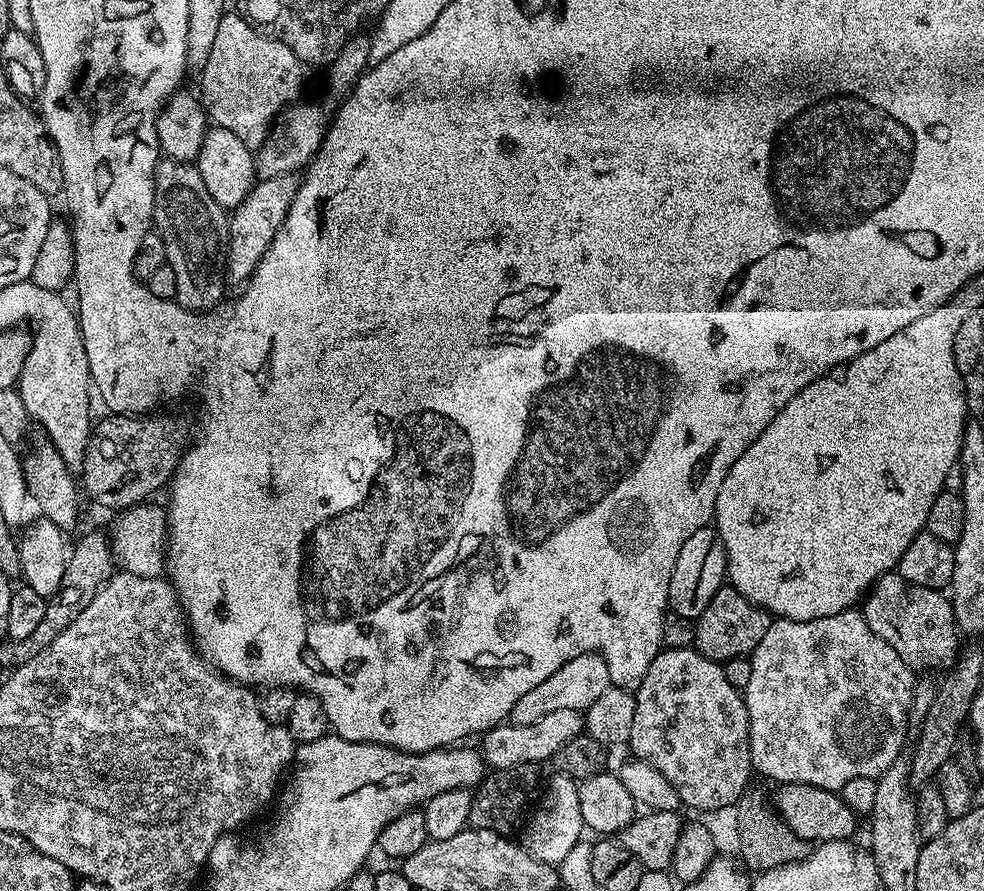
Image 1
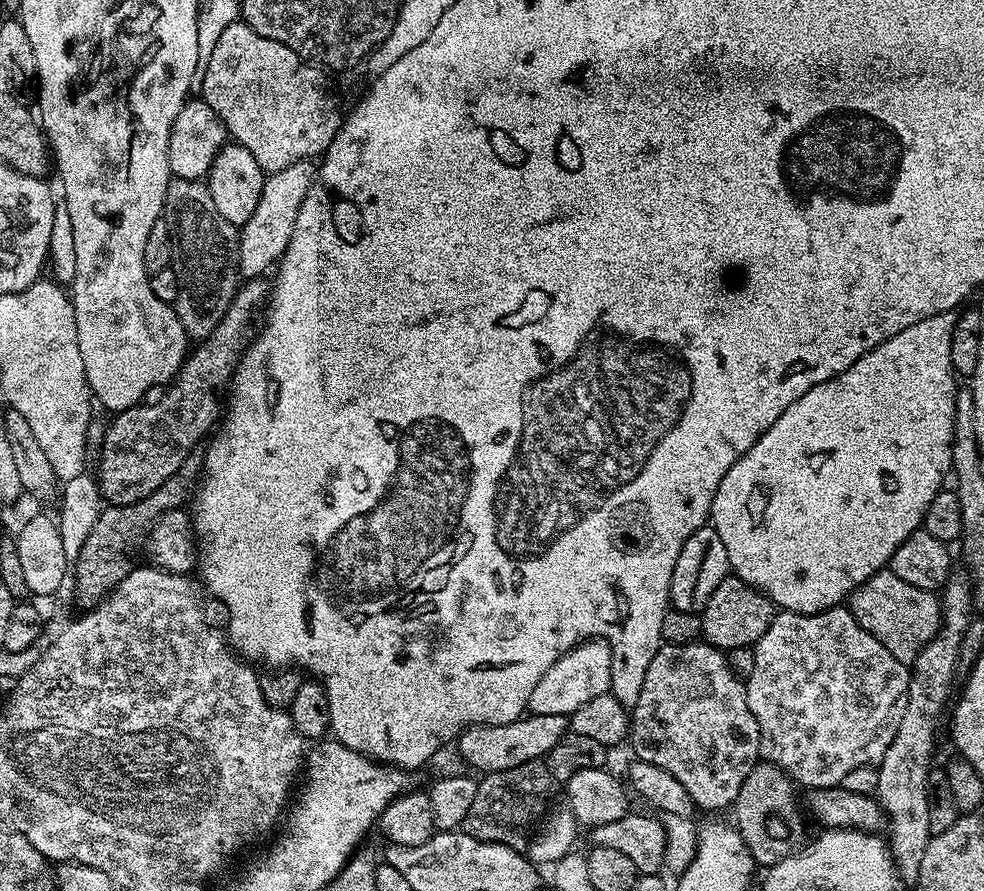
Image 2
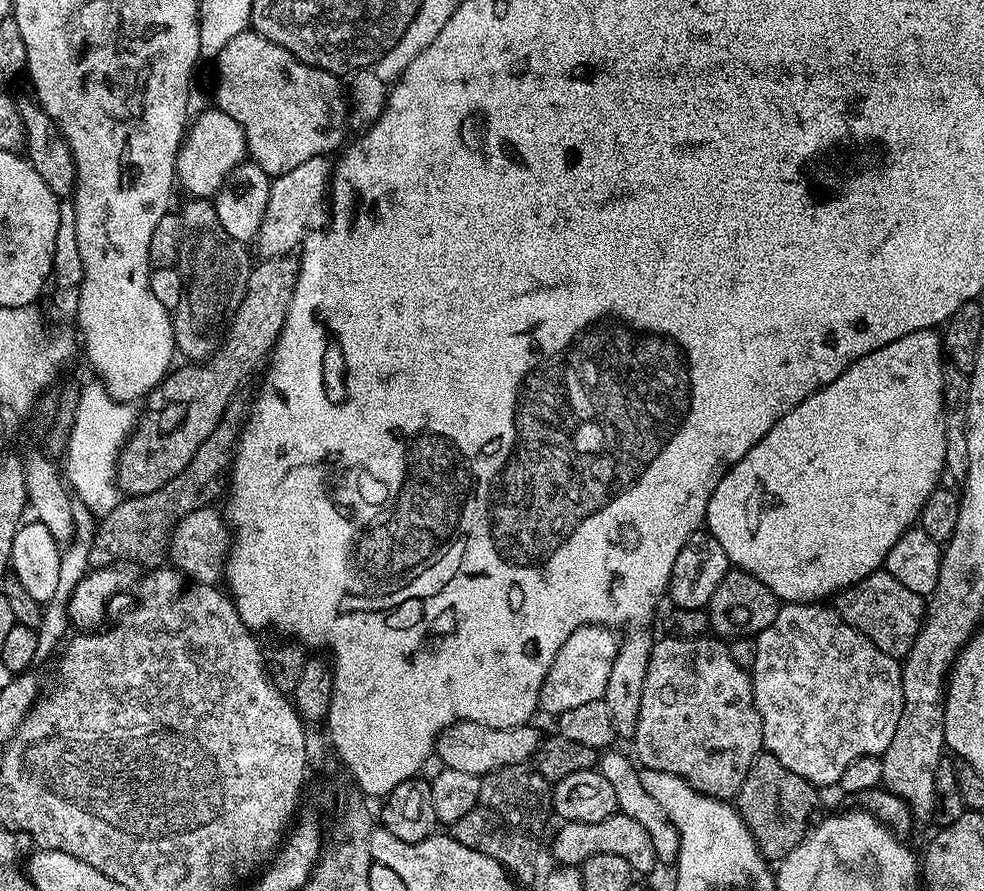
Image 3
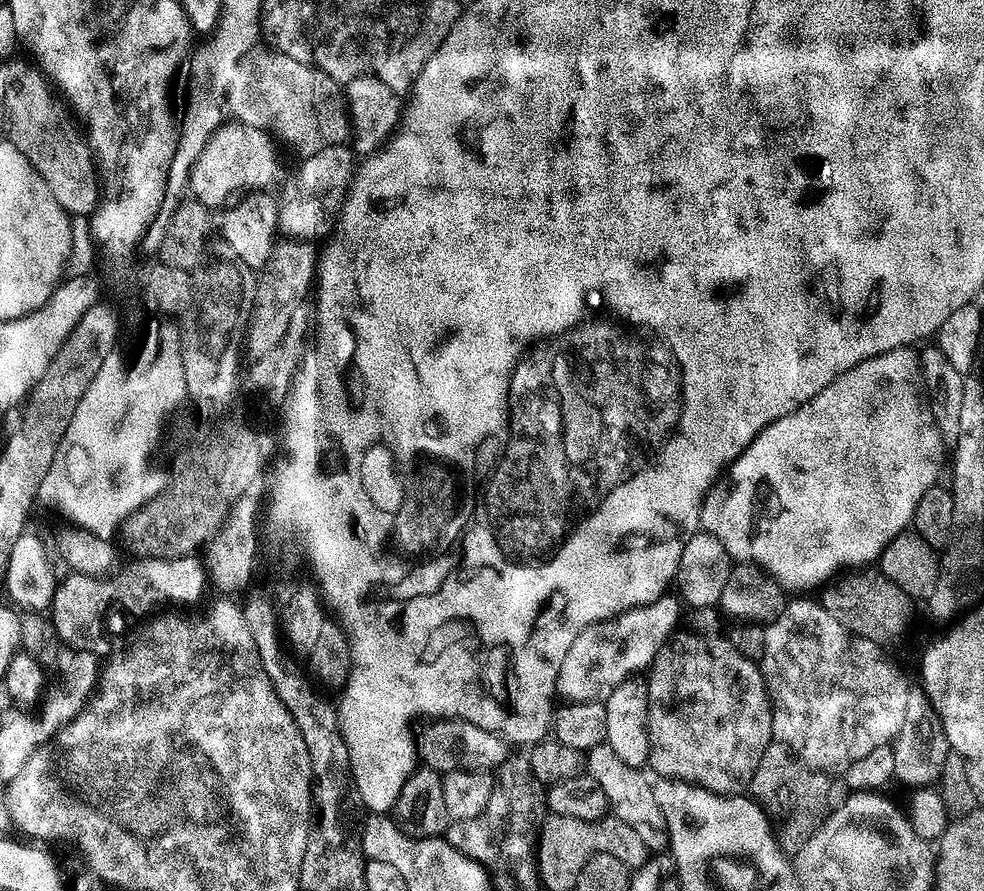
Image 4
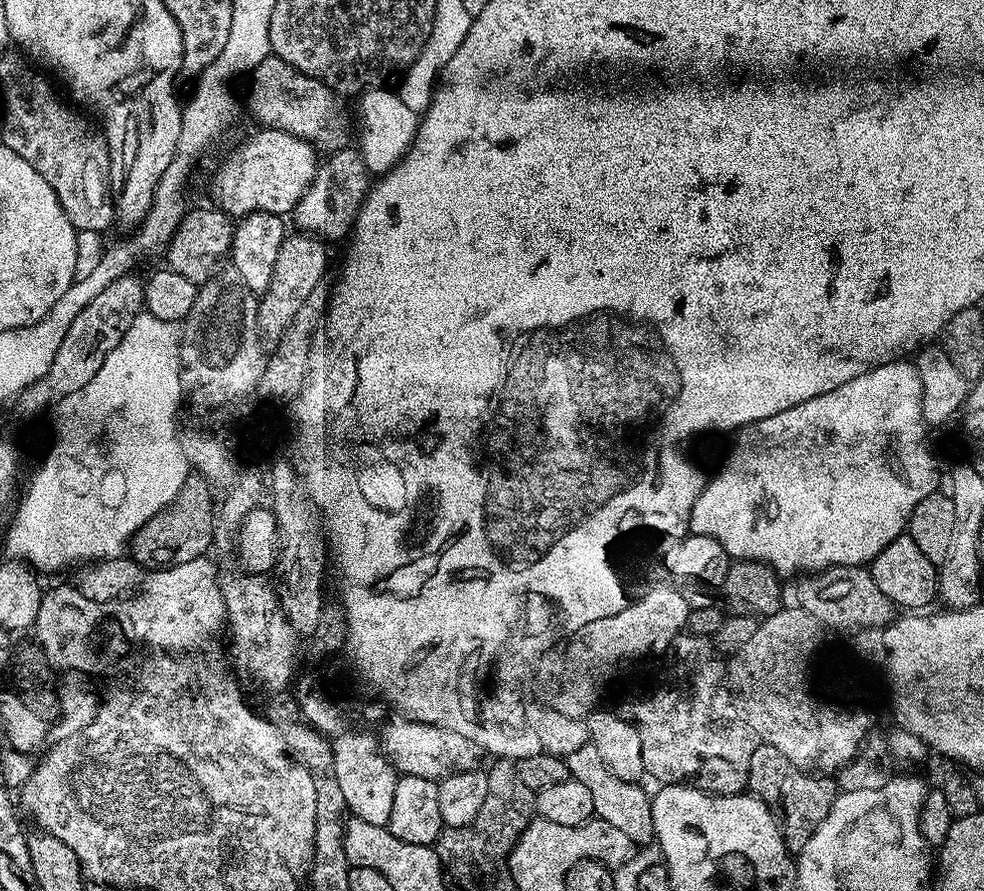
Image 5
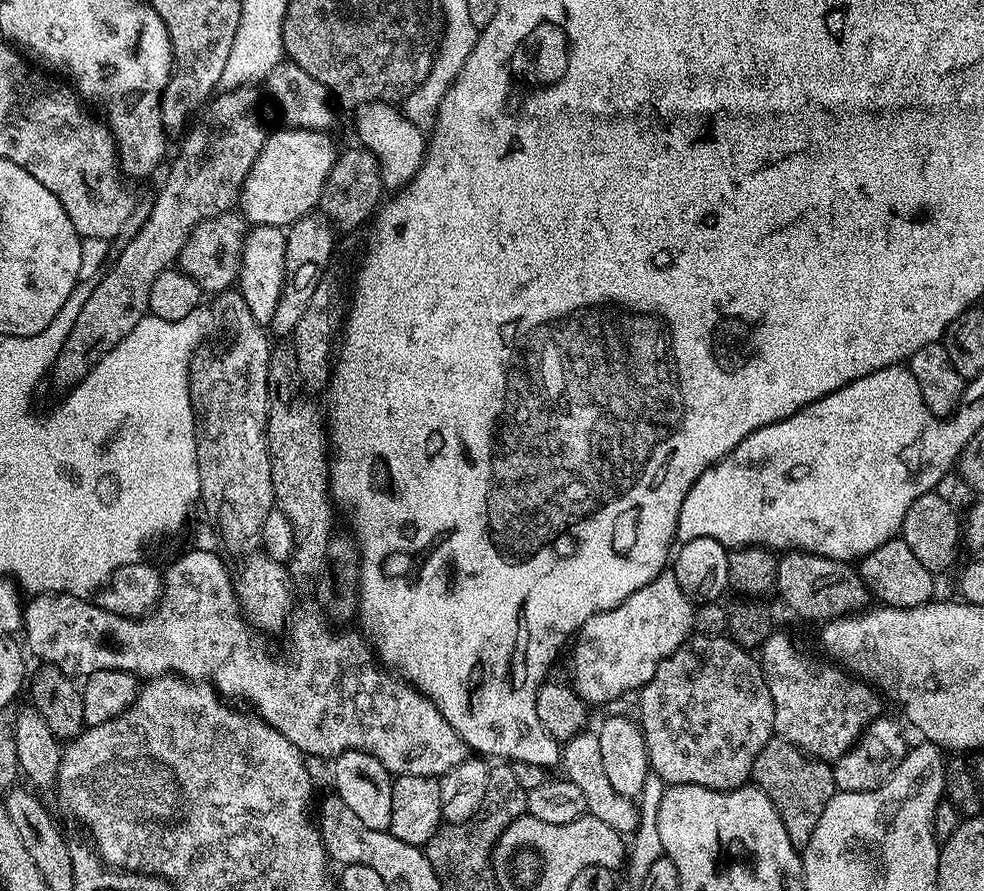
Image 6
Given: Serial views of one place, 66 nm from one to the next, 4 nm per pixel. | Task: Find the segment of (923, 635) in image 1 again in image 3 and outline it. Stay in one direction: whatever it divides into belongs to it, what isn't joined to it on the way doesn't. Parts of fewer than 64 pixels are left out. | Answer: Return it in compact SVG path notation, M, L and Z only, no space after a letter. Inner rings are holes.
M883 570L871 572L857 584L850 585L835 600L834 607L841 620L870 638L878 650L897 658L907 656L910 646L914 646L914 638L918 638L918 630L924 624L925 597L914 594L914 590L902 586L898 578Z

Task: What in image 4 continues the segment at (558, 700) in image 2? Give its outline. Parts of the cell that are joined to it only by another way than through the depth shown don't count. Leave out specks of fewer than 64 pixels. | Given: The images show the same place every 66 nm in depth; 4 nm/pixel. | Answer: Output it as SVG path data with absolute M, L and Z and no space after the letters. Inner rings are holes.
M665 594L646 606L613 616L611 620L588 624L572 637L566 654L555 669L555 691L557 688L564 695L563 699L573 704L587 700L603 701L618 683L636 672L638 664L643 669L651 665L657 650L677 631L679 620L681 623L681 601L675 595Z

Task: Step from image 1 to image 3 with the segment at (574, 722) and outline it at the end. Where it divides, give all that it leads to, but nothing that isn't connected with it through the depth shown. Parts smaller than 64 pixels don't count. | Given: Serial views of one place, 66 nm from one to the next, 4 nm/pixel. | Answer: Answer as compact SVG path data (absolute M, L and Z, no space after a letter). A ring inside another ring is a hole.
M474 722L452 724L436 739L434 756L441 760L439 763L443 767L483 778L506 766L528 764L535 757L541 746L542 734L532 727L531 723L518 728L487 728Z

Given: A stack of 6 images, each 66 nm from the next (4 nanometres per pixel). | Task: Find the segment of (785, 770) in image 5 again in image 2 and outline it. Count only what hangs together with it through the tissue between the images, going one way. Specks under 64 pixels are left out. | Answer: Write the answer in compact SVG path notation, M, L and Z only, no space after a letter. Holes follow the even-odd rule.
M758 762L750 774L746 774L746 782L742 782L742 790L730 812L736 815L734 827L757 865L777 864L795 856L804 847L806 816L801 805L796 805L796 791L798 788L792 777L787 776L776 764Z

